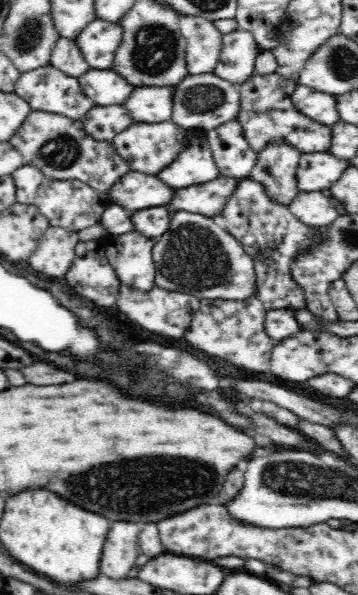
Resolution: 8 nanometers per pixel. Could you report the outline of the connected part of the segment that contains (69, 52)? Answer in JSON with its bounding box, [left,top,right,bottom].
[49,37,91,79]

